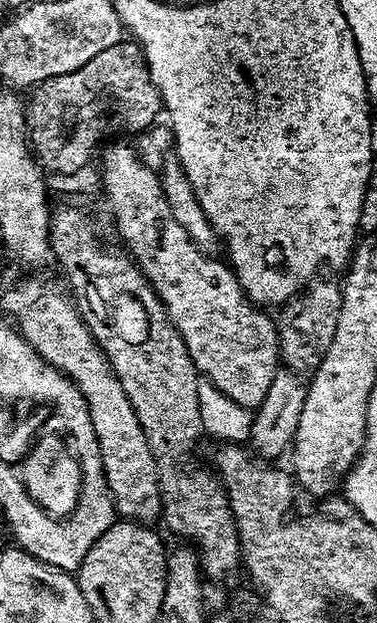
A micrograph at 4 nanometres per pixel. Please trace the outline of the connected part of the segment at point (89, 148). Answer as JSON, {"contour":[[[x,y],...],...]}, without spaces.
{"contour":[[[123,38],[73,72],[51,76],[32,87],[29,94],[31,96],[27,98],[26,111],[28,144],[31,145],[32,155],[46,173],[71,174],[94,159],[92,156],[95,146],[105,134],[103,104],[97,100],[105,91],[114,96],[124,126],[129,130],[135,130],[134,132],[147,130],[158,121],[162,113],[162,96],[149,74],[143,50],[131,38]]]}

